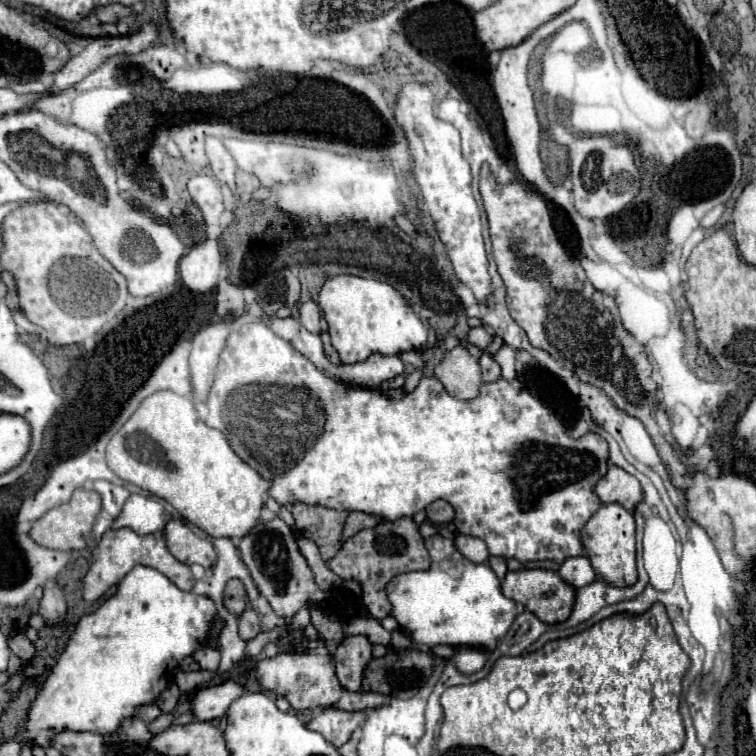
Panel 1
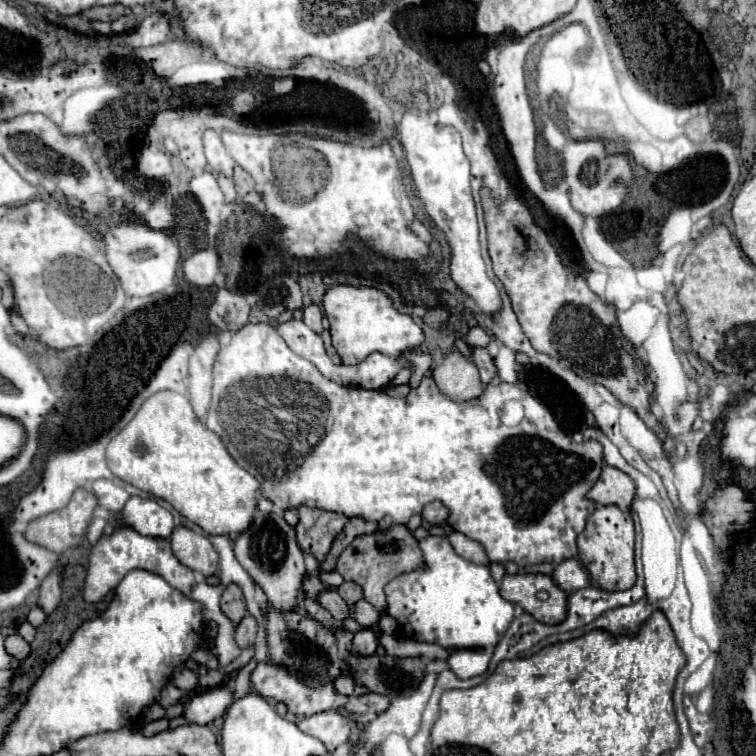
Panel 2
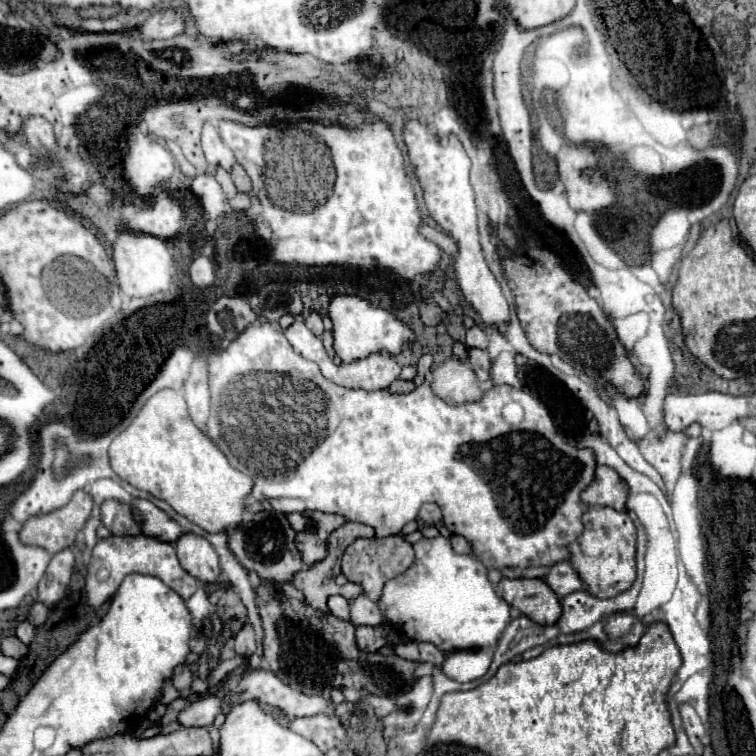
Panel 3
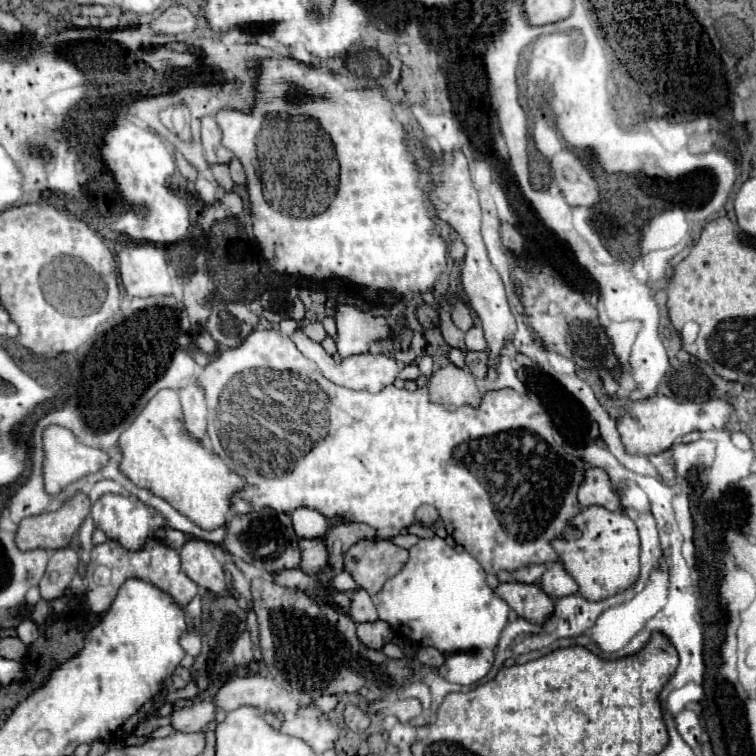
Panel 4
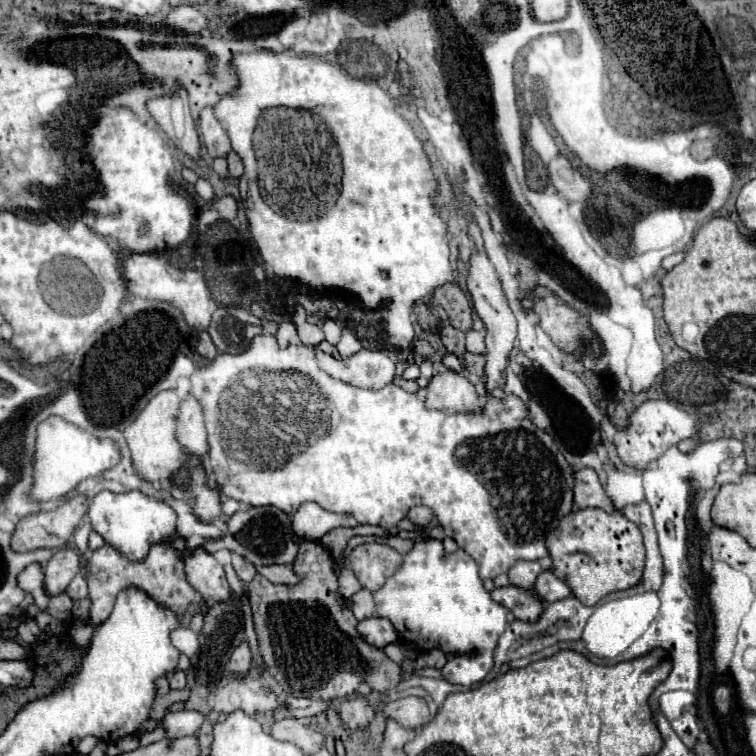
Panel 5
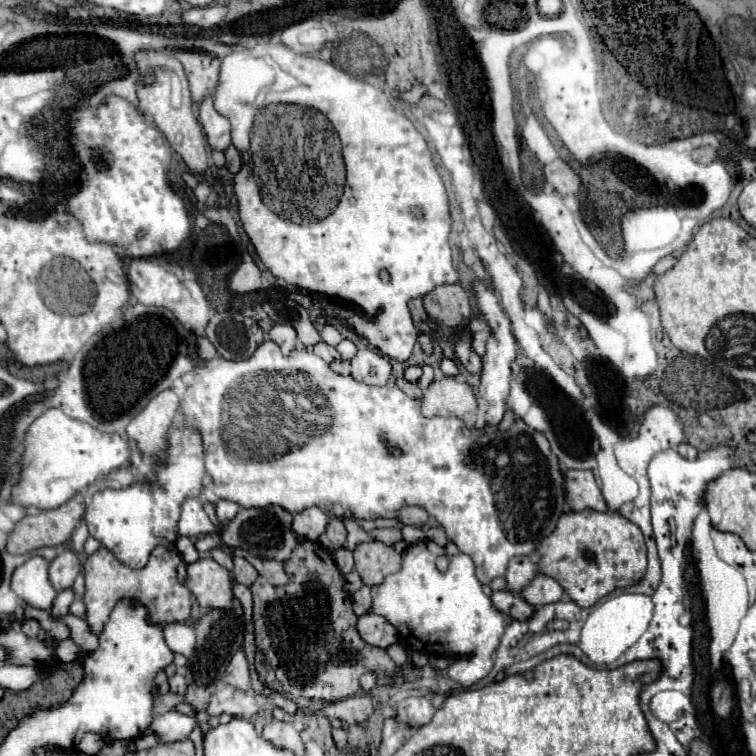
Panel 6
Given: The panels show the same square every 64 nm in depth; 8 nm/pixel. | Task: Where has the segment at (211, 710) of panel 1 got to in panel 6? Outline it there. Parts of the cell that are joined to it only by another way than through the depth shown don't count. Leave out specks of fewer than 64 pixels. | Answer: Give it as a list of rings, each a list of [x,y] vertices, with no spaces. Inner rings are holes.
[[[170,710],[152,720],[150,732],[156,732],[160,736],[160,742],[178,742],[178,740],[186,740],[190,732],[196,728],[196,724],[198,724],[196,716]]]

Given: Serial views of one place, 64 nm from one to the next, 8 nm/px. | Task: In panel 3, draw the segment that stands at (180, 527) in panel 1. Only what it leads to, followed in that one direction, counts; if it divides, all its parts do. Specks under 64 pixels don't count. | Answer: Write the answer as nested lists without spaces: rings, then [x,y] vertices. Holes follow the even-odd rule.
[[[182,534],[176,542],[176,554],[180,566],[196,576],[202,582],[216,582],[220,576],[218,554],[214,552],[212,544],[204,536],[196,534]]]

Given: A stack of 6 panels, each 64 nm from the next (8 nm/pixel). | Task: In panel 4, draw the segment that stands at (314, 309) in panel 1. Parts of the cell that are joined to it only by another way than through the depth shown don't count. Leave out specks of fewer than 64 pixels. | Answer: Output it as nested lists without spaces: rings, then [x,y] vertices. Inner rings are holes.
[[[308,322],[308,324],[304,324],[304,332],[312,338],[312,340],[316,340],[316,342],[320,342],[320,340],[324,340],[324,336],[326,336],[326,332],[324,332],[324,326],[322,326],[322,322]]]

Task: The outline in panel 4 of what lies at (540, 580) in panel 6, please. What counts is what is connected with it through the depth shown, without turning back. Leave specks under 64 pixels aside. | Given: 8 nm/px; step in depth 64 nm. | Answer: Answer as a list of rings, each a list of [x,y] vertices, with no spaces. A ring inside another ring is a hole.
[[[554,562],[552,568],[548,568],[548,570],[544,572],[540,586],[542,586],[544,592],[546,592],[548,596],[552,596],[554,600],[578,592],[578,584],[576,584],[574,578],[564,570],[564,564],[562,564],[562,562]]]

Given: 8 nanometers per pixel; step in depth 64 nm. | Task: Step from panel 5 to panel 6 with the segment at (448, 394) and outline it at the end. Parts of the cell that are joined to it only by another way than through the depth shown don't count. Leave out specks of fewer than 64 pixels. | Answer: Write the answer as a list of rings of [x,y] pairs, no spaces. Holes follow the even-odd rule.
[[[452,376],[434,380],[422,398],[424,416],[456,416],[468,426],[476,424],[478,402],[468,382]]]

